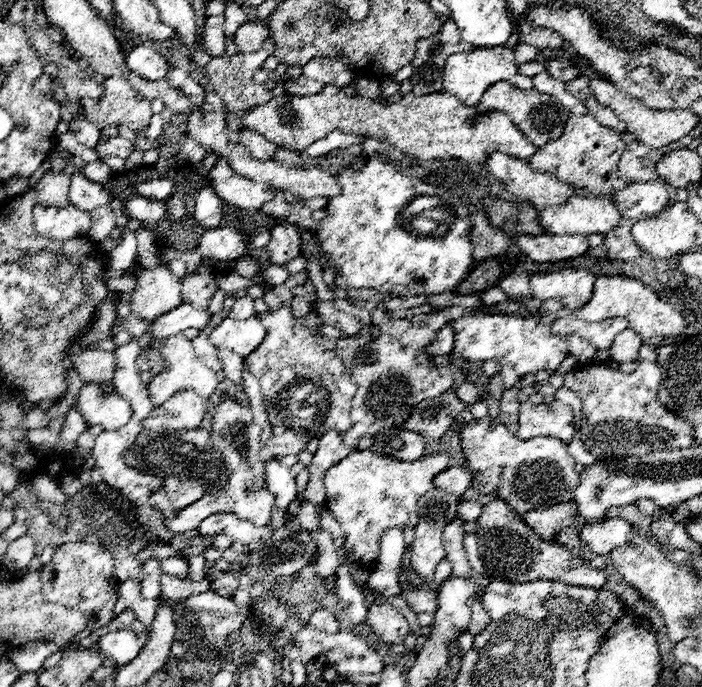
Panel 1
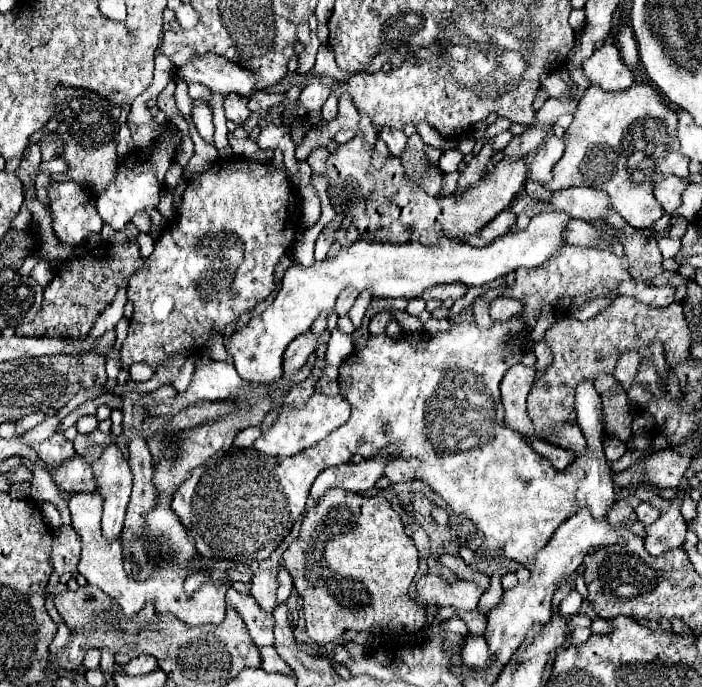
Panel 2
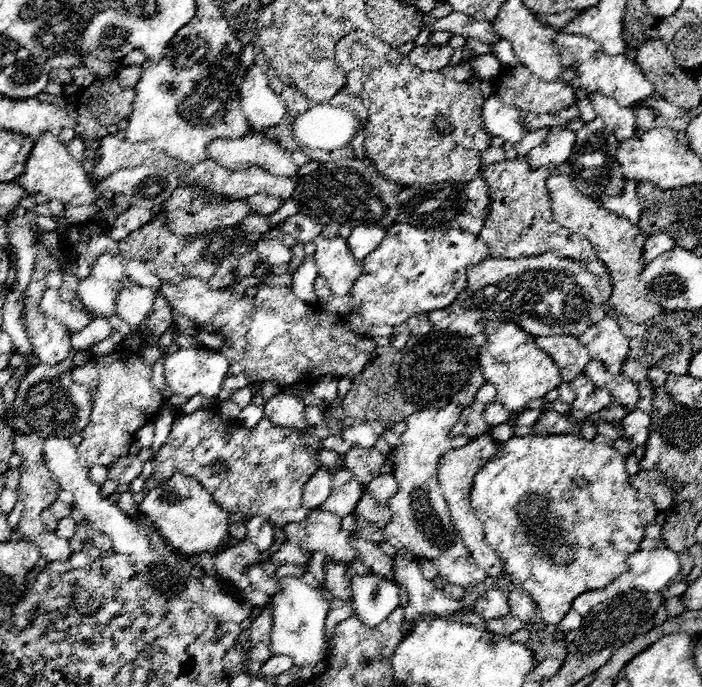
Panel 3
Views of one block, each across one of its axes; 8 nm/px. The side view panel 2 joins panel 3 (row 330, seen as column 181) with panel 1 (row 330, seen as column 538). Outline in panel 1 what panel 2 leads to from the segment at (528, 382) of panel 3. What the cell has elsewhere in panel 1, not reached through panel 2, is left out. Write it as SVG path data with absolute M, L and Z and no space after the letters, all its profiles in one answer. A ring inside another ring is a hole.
M462 316L454 320L454 350L452 356L464 360L496 360L502 366L512 366L520 376L536 374L540 370L556 372L562 360L572 354L580 362L590 362L596 356L596 348L578 336L560 338L550 332L550 326L540 324L534 318L520 316Z

